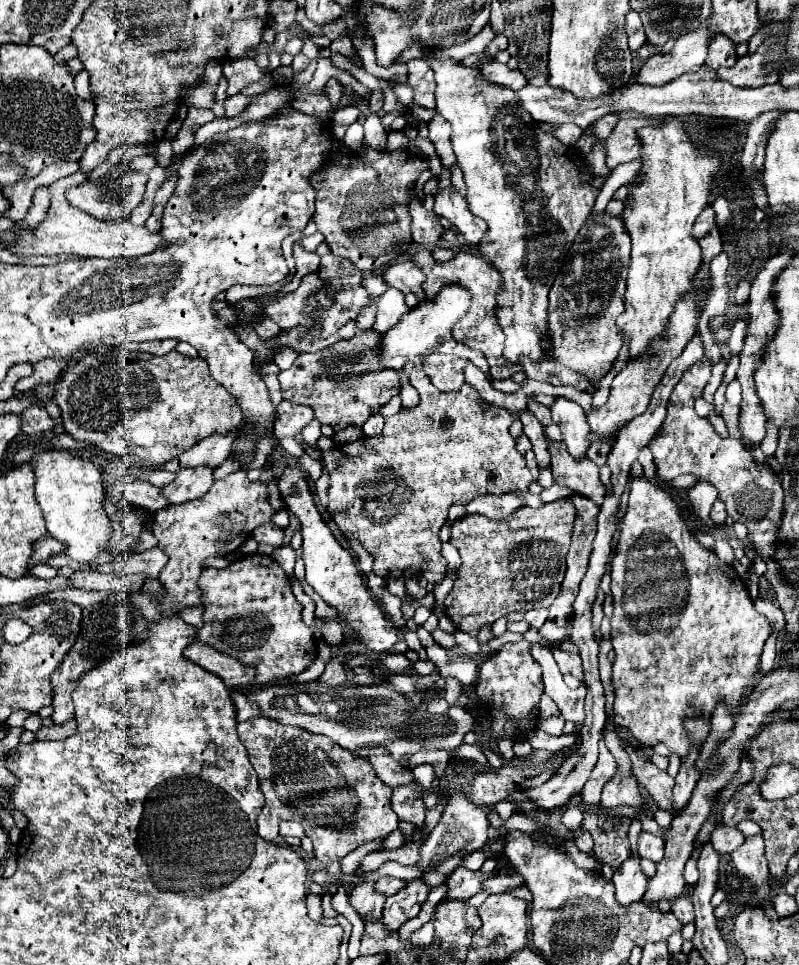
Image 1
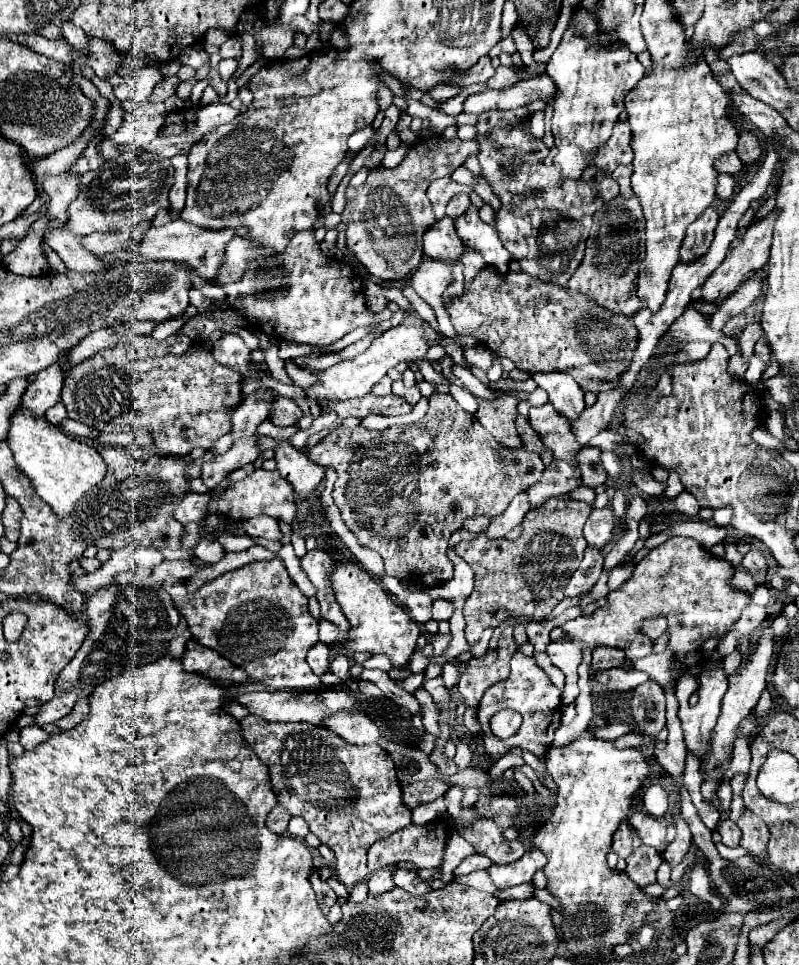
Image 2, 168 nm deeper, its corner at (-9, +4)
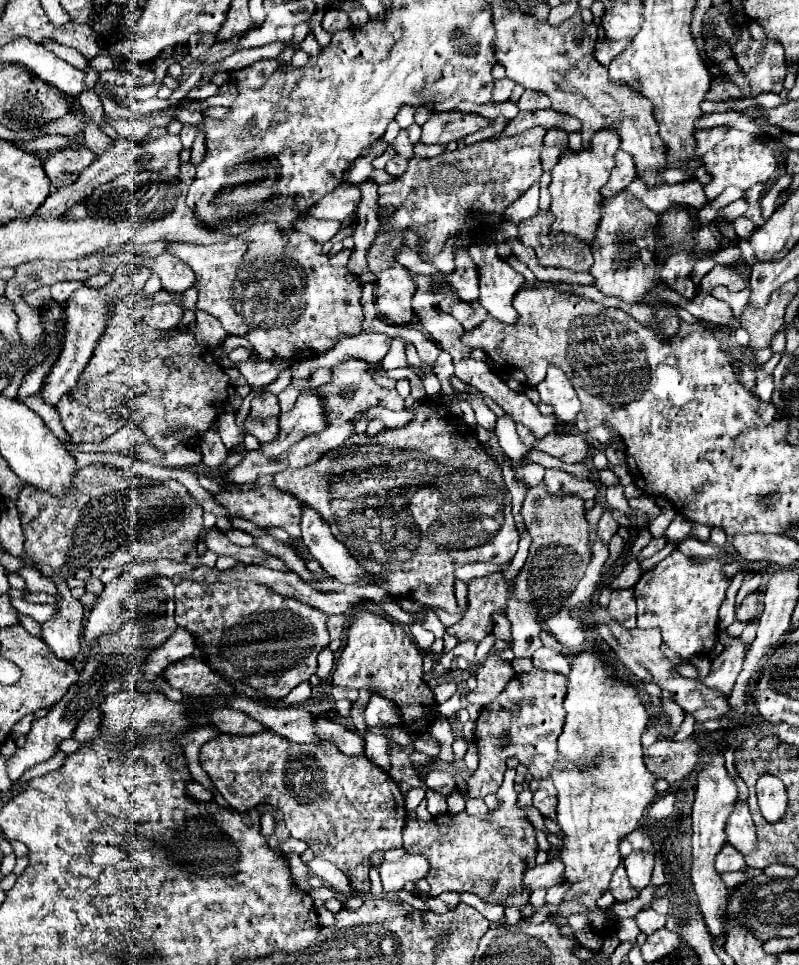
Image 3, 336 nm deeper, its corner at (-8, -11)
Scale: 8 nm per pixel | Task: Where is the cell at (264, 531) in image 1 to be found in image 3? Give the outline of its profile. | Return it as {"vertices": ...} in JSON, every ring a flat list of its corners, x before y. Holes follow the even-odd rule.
{"vertices":[[230,528,230,530,226,530,224,534,228,536,230,542,234,542,234,544,238,544,238,546,254,546,254,536,250,536,250,534,242,532,242,530]]}

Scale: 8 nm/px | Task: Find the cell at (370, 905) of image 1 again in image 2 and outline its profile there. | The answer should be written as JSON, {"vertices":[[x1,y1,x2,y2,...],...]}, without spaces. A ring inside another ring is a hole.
{"vertices":[[389,867,371,873,367,883,369,883,369,897,379,897,381,893,387,893,389,889,395,887,395,883,391,881,391,869]]}

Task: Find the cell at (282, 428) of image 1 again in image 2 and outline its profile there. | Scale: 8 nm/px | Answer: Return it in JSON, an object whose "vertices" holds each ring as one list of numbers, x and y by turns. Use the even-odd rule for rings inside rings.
{"vertices":[[279,397,273,411,269,411,269,419,273,421,273,425,279,425,279,427,295,425,299,423,301,417,303,417,303,411,297,407,297,403,285,397]]}

